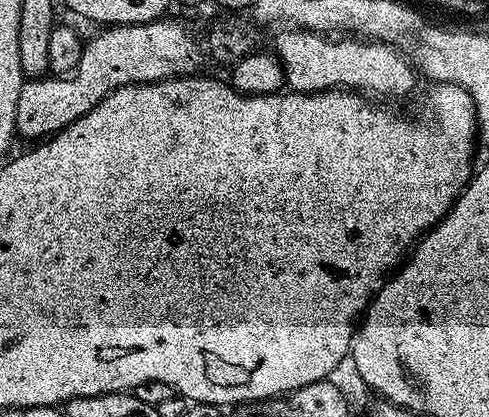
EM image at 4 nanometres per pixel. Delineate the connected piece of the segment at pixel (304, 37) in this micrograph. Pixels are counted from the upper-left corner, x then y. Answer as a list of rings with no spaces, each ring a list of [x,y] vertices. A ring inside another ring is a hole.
[[[285,29],[276,38],[274,53],[284,65],[284,81],[297,94],[317,94],[320,90],[343,88],[355,90],[365,96],[377,94],[380,98],[404,98],[416,86],[417,71],[411,62],[396,49],[385,42],[370,42],[355,36],[332,37],[311,34],[308,30]]]

